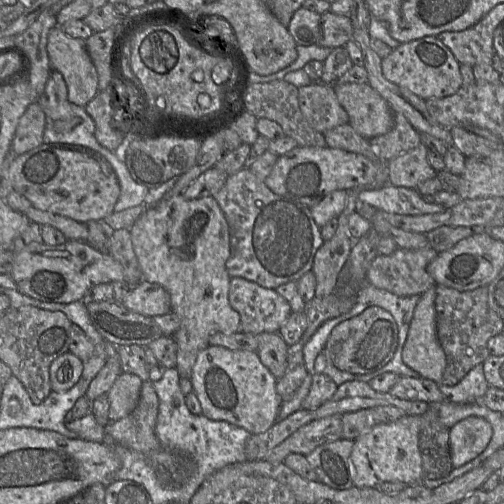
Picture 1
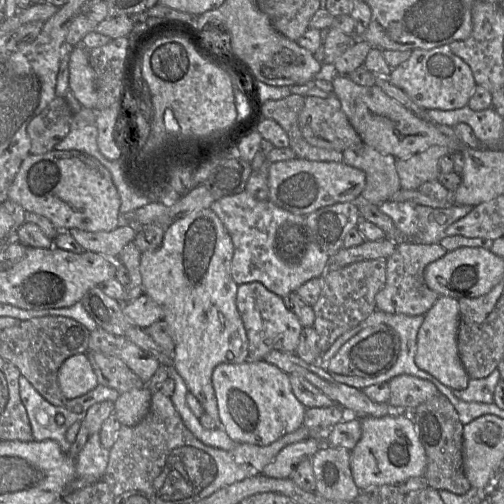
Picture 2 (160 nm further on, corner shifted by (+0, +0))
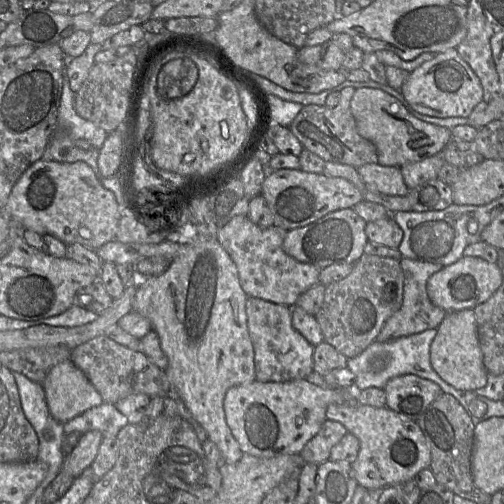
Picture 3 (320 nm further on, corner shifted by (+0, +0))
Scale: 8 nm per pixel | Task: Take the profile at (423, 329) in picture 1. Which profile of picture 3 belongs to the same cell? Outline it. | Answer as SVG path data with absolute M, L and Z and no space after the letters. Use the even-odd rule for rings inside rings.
M468 256L443 267L427 281L429 299L447 312L430 346L431 365L446 383L458 390L473 391L487 384L489 374L483 364L473 309L486 302L501 284L502 275L497 263Z

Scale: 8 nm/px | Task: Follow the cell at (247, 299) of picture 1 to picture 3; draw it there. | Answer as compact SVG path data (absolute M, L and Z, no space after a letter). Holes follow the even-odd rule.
M248 297L246 314L248 332L254 347L257 381L287 382L307 379L314 373L314 346L293 328L289 307L260 298Z

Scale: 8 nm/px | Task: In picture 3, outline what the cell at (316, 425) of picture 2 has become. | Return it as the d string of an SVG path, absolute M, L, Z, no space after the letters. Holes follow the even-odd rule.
M326 419L319 431L313 436L300 452L305 463L317 466L330 457L330 451L347 433L346 428L339 422Z

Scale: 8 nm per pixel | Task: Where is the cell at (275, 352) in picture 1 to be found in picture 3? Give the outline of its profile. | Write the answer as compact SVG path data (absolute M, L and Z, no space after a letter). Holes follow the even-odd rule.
M331 404L327 407L326 417L341 423L347 432L358 438L359 451L351 468L358 485L367 490L406 482L430 466L429 446L419 426L414 420L402 417L386 406Z

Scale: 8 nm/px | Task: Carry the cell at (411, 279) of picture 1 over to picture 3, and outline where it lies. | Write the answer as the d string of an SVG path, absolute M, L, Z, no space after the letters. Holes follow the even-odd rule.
M402 257L399 262L404 274L403 302L400 309L384 323L376 338L379 342L389 342L425 330L437 329L447 314L445 310L431 302L426 289L428 279L443 267L439 264L420 262L405 257Z

